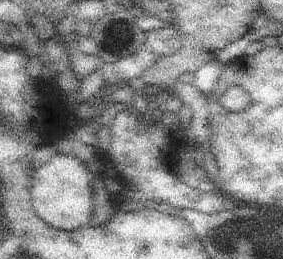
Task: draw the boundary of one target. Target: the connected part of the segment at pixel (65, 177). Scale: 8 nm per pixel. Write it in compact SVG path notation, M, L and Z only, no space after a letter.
M57 153L31 177L30 198L37 216L59 230L72 231L89 225L93 218L95 194L93 174L77 157Z

